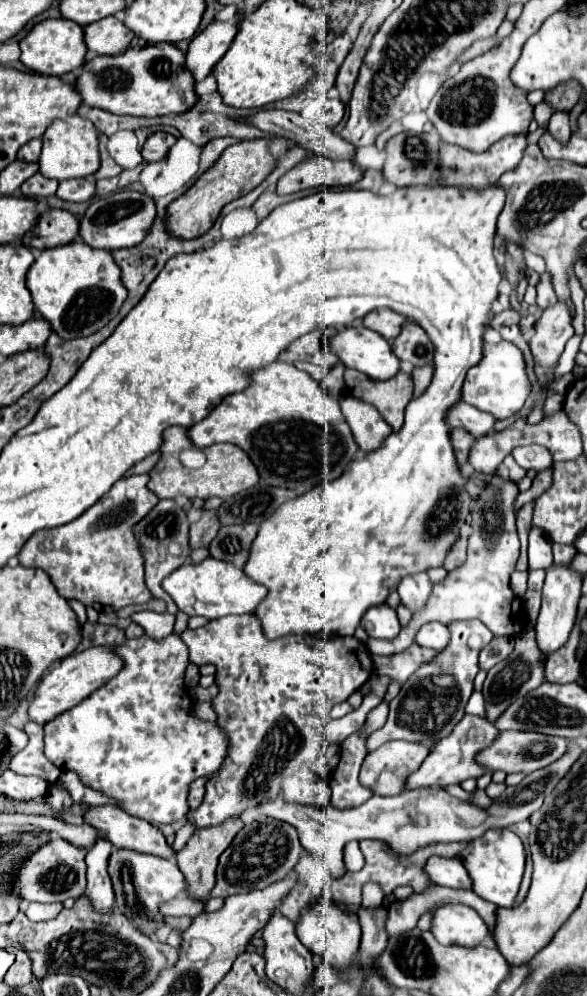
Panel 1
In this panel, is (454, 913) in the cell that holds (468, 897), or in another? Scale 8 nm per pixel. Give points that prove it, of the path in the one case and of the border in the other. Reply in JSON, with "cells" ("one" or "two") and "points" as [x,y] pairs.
{"cells":"two","points":[[434,909],[438,908],[438,904],[444,905],[445,903],[460,903],[471,906],[486,921],[486,924],[488,925],[490,932]]}

